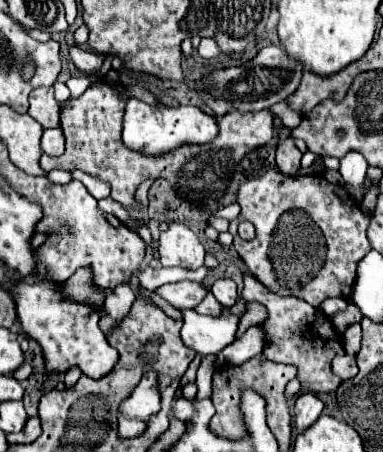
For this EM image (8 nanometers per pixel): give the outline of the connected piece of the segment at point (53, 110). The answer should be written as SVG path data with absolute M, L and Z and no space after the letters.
M38 88L30 94L28 114L38 120L44 128L60 126L60 108L54 98L54 88Z

